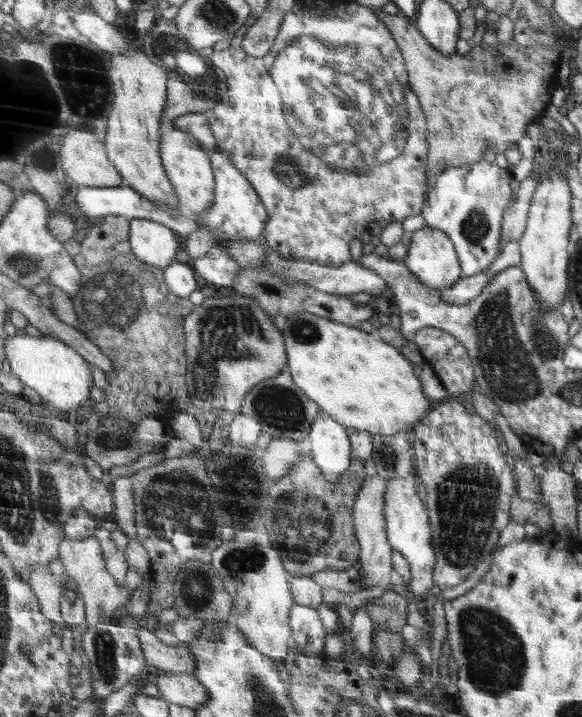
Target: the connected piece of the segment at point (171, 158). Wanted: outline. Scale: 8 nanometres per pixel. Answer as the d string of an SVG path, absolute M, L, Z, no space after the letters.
M176 128L162 134L160 141L161 160L182 206L197 215L208 212L216 195L216 174L212 174L213 166L210 166L210 158L202 150L201 142L189 132Z

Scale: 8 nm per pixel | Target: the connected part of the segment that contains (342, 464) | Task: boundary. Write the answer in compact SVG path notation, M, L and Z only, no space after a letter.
M320 411L304 438L311 459L325 473L325 480L339 483L340 476L354 459L348 429L332 416Z

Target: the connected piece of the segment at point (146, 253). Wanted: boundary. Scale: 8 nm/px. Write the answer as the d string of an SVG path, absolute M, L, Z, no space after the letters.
M146 219L129 220L129 244L132 246L135 257L145 261L146 264L151 264L161 269L165 269L170 263L174 262L176 250L183 245L173 229Z

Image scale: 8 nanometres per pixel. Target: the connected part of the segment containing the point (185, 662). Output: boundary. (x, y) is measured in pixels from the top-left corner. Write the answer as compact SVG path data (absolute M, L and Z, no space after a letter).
M138 620L138 634L141 650L148 665L160 668L165 672L186 672L190 675L195 672L196 659L180 642L176 646L168 646L162 643L147 628L146 620Z

